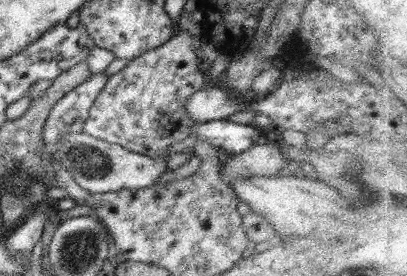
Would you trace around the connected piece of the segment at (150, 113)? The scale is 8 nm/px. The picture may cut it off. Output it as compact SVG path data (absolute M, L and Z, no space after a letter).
M176 30L175 34L159 48L146 50L141 56L131 59L120 71L109 75L105 85L88 108L88 117L82 126L82 132L90 137L116 144L143 156L153 159L168 158L168 146L183 140L189 135L193 125L199 125L189 116L185 116L183 105L191 94L203 86L205 77L200 64L200 53L193 47L194 38L186 30Z

